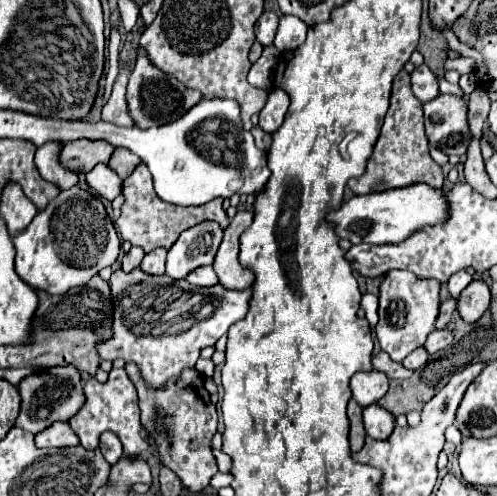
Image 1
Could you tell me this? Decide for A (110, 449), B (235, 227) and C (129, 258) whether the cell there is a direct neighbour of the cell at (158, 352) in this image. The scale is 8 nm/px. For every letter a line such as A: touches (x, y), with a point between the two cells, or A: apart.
A: apart
B: touches (232, 290)
C: touches (129, 270)

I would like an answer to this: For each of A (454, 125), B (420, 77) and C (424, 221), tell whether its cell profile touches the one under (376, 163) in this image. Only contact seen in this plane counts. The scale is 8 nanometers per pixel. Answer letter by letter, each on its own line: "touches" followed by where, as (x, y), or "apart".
A: touches (423, 125)
B: touches (412, 91)
C: touches (400, 186)

